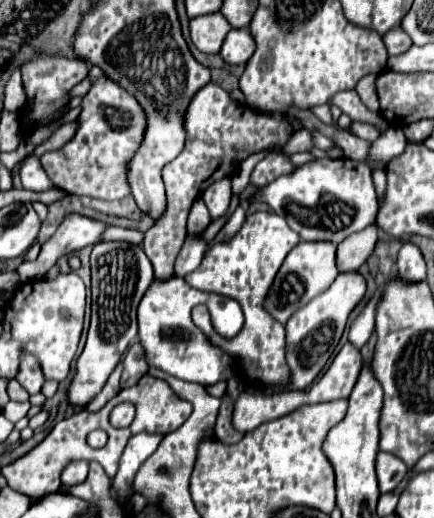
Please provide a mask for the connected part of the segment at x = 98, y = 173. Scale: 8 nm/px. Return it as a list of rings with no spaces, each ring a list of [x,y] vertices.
[[[92,66],[88,76],[94,80],[94,86],[82,100],[82,114],[78,118],[80,128],[76,136],[60,150],[46,152],[40,160],[52,184],[66,194],[122,200],[132,194],[126,166],[144,140],[146,112],[130,92],[112,82],[100,68]]]

